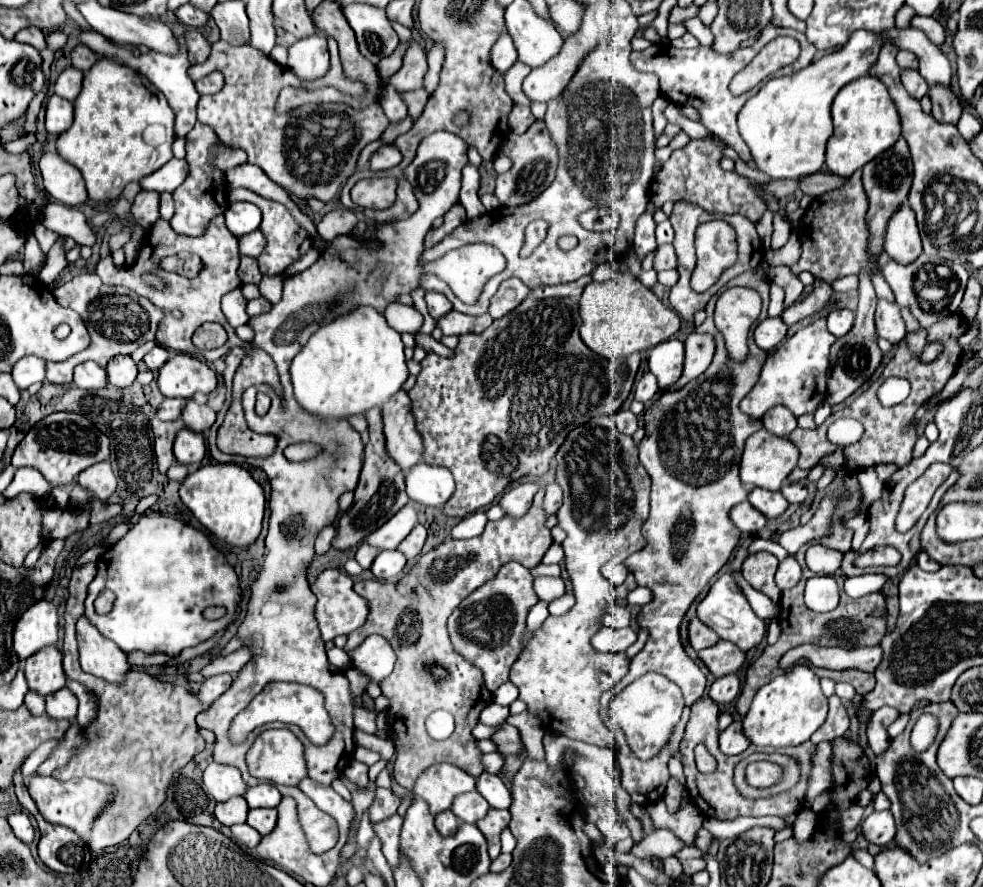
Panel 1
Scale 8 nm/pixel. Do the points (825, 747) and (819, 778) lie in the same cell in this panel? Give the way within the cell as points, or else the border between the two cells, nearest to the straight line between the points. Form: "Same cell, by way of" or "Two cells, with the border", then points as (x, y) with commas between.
Same cell, by way of (823, 763)

